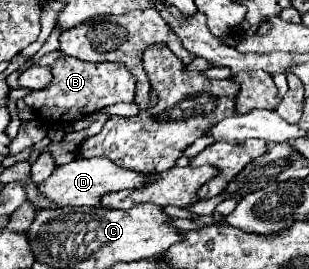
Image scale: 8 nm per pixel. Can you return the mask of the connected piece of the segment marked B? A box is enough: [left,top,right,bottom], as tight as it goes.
[23,55,137,125]

